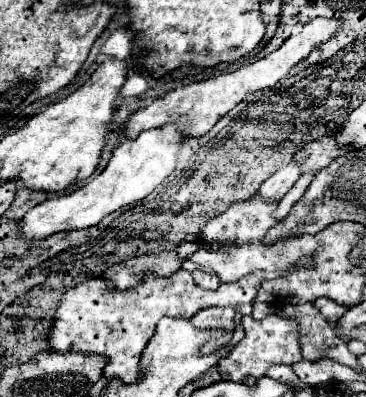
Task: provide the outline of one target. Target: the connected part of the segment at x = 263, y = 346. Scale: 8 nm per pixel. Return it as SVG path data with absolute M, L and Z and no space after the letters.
M246 315L242 319L242 325L244 325L244 331L246 331L244 339L230 351L228 357L222 357L220 363L218 363L220 375L228 375L230 381L242 381L246 377L260 379L276 363L292 365L292 363L302 359L298 321L296 319L280 317L280 315L268 315L266 319L256 321L250 315Z

